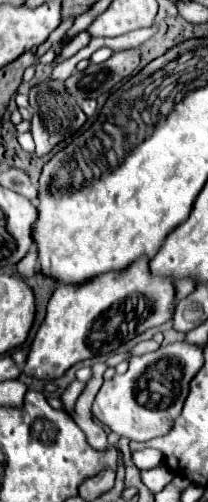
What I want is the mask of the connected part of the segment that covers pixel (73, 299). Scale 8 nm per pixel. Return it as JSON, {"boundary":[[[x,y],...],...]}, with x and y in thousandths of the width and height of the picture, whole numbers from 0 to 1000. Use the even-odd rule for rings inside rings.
{"boundary":[[[702,514],[606,538],[481,546],[481,554],[442,554],[404,570],[269,570],[106,741],[154,753],[269,757],[413,713],[538,705],[692,657],[808,641],[827,633],[827,594],[827,562],[731,550]]]}

